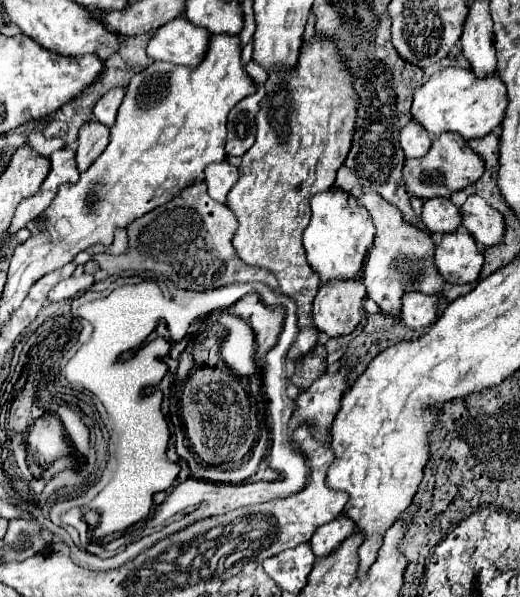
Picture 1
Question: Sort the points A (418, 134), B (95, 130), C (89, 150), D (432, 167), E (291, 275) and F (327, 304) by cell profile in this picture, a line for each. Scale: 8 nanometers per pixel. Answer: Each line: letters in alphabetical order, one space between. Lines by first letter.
A
B C
D
E
F

